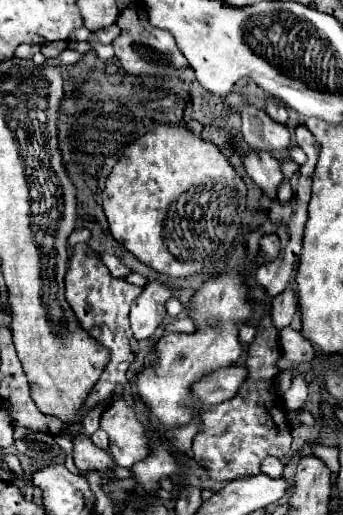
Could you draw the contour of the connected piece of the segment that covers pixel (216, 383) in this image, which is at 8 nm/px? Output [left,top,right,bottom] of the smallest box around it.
[192,365,246,405]

